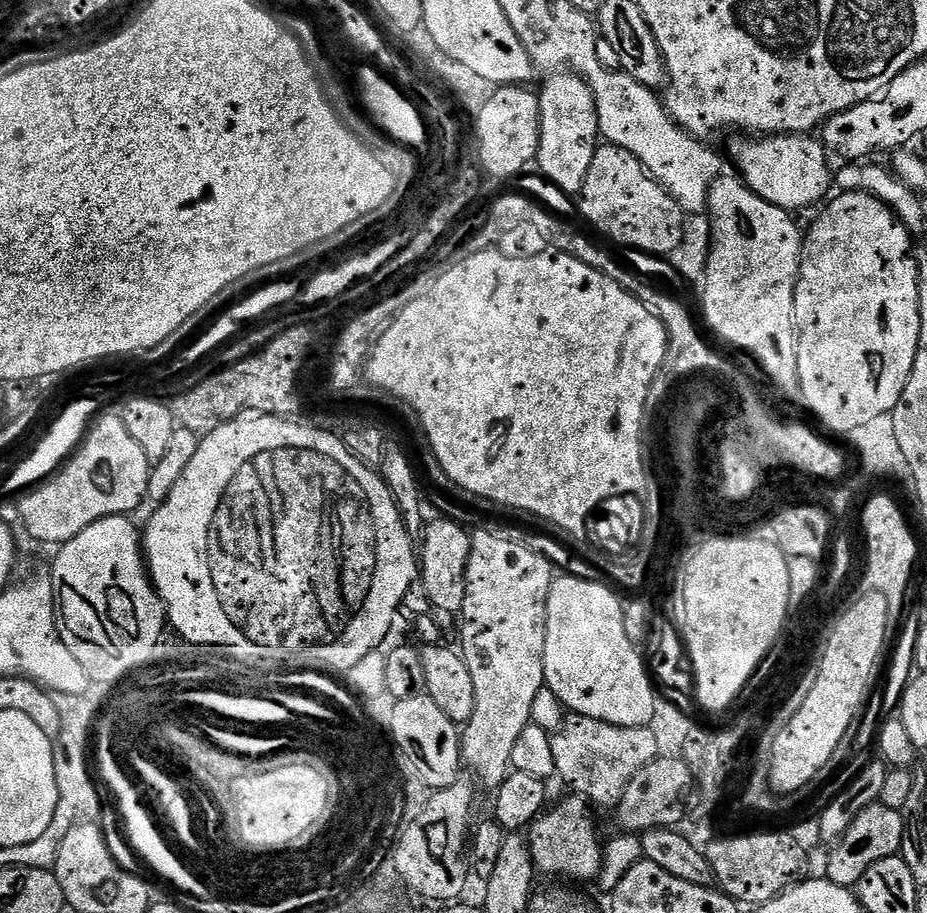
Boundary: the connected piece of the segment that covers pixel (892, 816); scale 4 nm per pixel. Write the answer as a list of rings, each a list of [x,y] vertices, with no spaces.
[[[879,802],[861,811],[849,828],[831,845],[832,853],[828,856],[827,879],[838,886],[855,889],[858,878],[874,866],[874,862],[882,862],[882,858],[890,858],[899,853],[902,846],[903,815],[897,809]]]

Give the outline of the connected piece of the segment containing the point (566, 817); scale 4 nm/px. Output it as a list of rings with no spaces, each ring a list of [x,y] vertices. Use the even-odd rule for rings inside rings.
[[[568,794],[557,808],[549,807],[546,814],[531,825],[530,843],[532,845],[532,862],[537,873],[548,876],[565,876],[565,881],[595,881],[603,866],[604,851],[602,839],[596,833],[596,824],[592,821],[593,809],[589,801],[579,794]]]

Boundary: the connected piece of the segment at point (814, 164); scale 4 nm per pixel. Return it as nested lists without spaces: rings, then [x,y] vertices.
[[[740,134],[737,136],[740,137],[729,146],[728,152],[736,163],[735,171],[739,179],[744,181],[744,185],[750,191],[758,194],[758,198],[796,214],[799,213],[799,208],[808,208],[816,203],[819,205],[829,195],[828,184],[830,188],[834,180],[833,173],[831,171],[828,173],[830,156],[823,143],[817,137],[815,140],[815,135]]]

